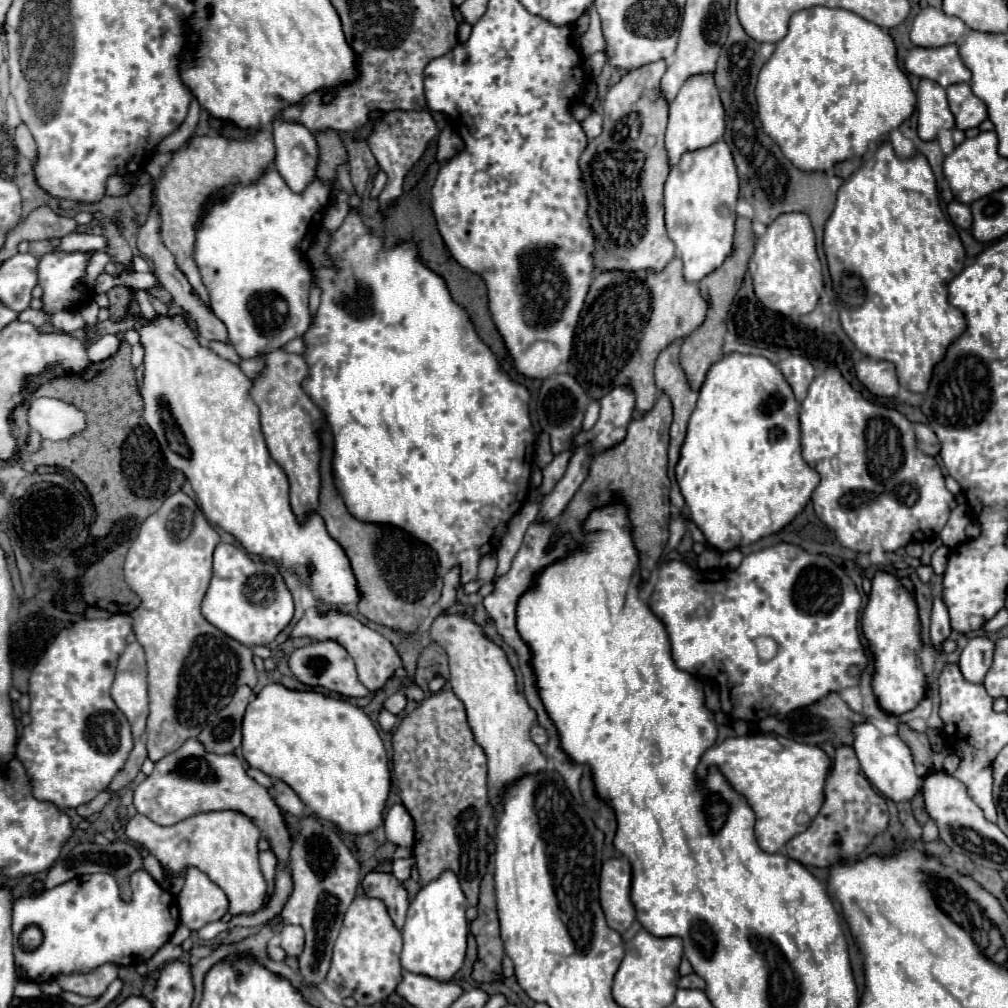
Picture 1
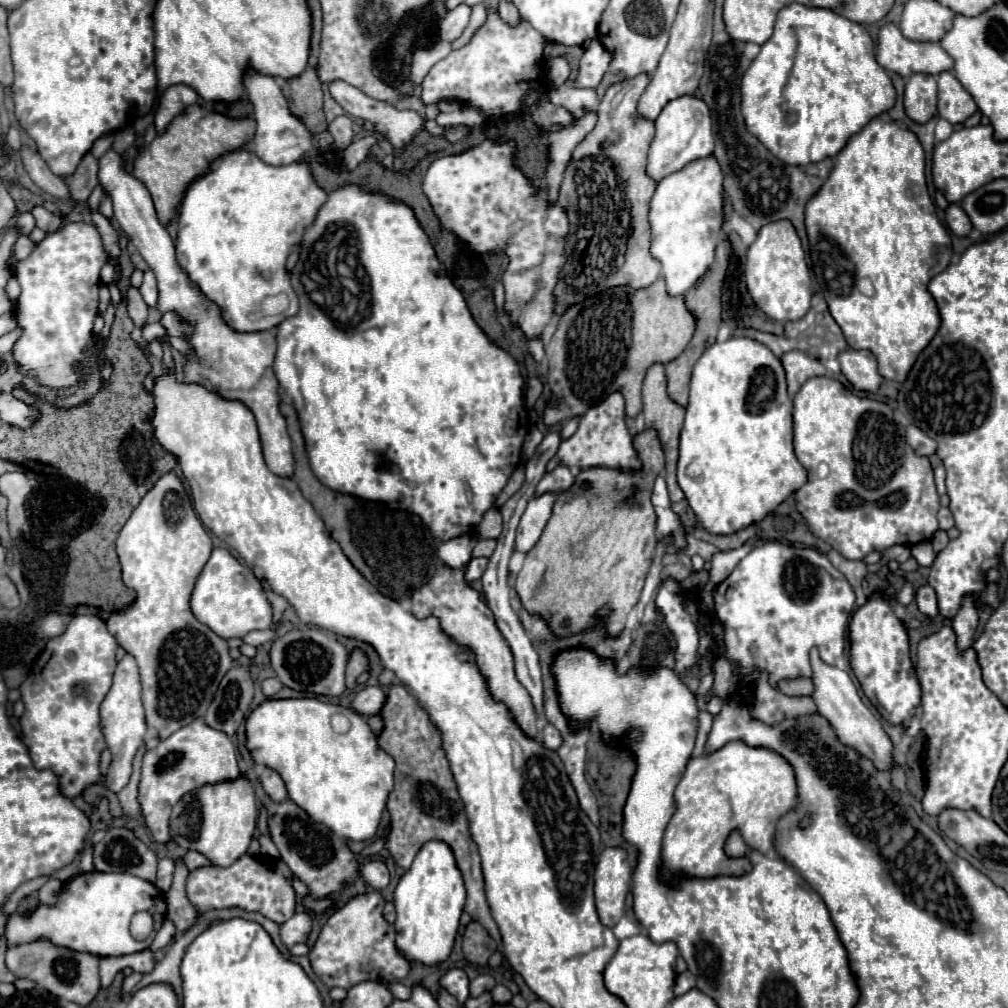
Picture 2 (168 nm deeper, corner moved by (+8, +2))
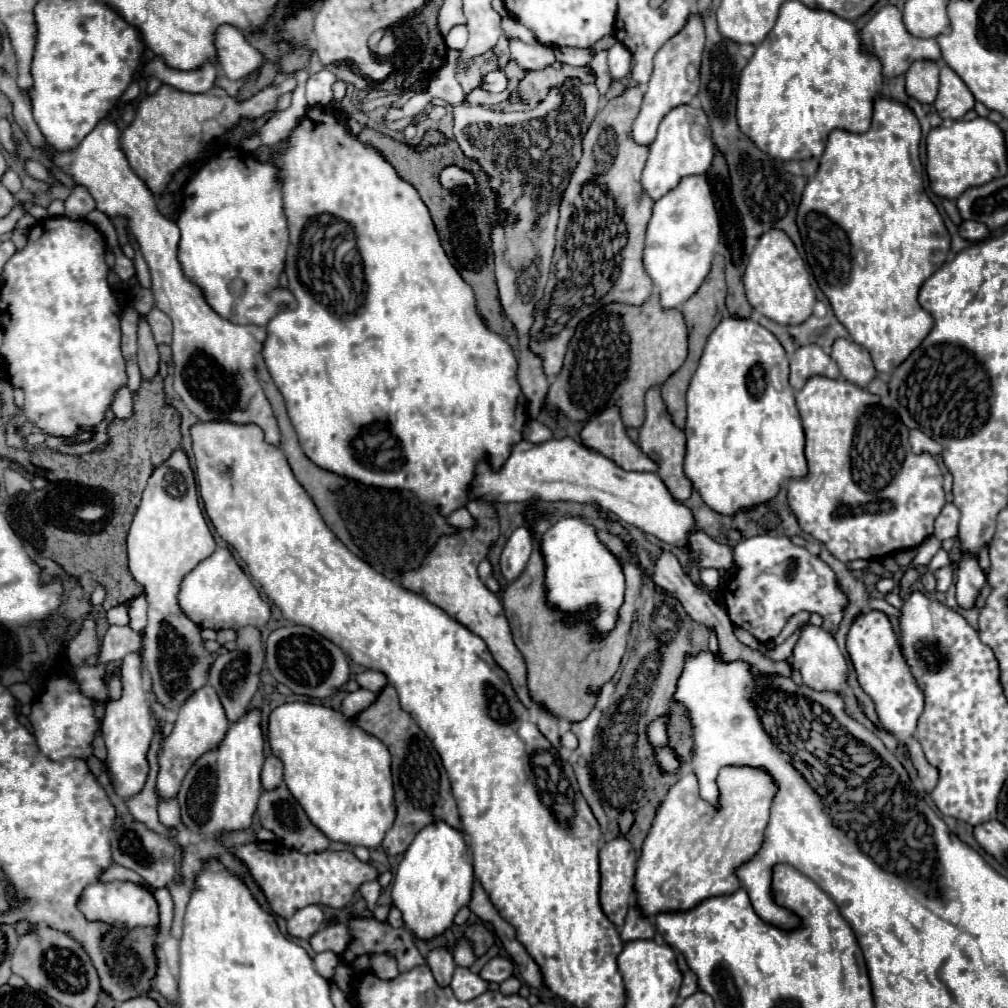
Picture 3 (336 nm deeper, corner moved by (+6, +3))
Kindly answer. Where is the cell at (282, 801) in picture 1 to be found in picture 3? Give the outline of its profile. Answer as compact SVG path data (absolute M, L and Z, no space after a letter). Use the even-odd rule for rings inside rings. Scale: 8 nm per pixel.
M277 756L265 758L263 770L261 770L261 786L265 790L273 790L283 782L283 762Z

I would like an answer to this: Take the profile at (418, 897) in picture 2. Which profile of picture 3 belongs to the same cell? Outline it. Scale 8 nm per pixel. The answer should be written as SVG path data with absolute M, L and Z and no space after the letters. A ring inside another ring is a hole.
M437 820L417 832L415 840L405 850L393 880L391 896L393 906L397 906L403 914L405 926L409 926L419 938L431 940L453 926L453 916L461 906L469 904L471 890L473 866L463 832L443 820Z

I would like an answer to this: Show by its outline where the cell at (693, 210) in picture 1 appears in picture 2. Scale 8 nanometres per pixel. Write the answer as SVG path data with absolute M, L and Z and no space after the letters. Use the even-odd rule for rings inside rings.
M713 155L691 161L685 169L657 183L651 211L651 255L661 261L669 295L683 295L709 269L723 223L723 173Z

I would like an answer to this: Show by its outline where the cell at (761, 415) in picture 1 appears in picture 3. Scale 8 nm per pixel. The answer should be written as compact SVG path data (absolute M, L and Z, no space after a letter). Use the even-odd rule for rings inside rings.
M727 316L727 318L723 318L717 324L717 328L707 338L707 344L705 344L701 360L699 360L699 368L695 370L695 374L691 378L691 386L687 390L687 426L685 426L685 436L687 436L685 474L693 482L693 486L699 490L701 498L705 500L705 504L709 508L713 508L715 512L719 512L719 514L735 514L735 512L739 512L743 508L751 508L753 504L767 502L767 500L777 496L781 484L785 484L789 478L807 476L807 460L805 460L805 452L803 452L805 450L805 432L803 432L799 410L795 406L795 392L789 386L787 354L785 354L783 346L779 344L779 340L767 328L763 328L761 324L753 322L751 318L733 318L733 316Z

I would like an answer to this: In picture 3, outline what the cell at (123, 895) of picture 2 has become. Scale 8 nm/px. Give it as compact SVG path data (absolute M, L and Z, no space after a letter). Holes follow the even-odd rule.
M99 882L93 886L87 886L79 910L87 916L87 920L103 920L111 926L155 926L159 922L159 910L153 894L133 882Z

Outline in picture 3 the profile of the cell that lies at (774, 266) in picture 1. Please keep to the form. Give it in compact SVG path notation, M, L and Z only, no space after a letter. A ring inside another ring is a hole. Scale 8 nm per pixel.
M771 230L759 238L755 252L749 256L749 264L743 274L743 284L749 304L763 316L775 320L777 324L797 326L803 324L813 312L815 290L811 288L809 272L795 244L783 230Z

